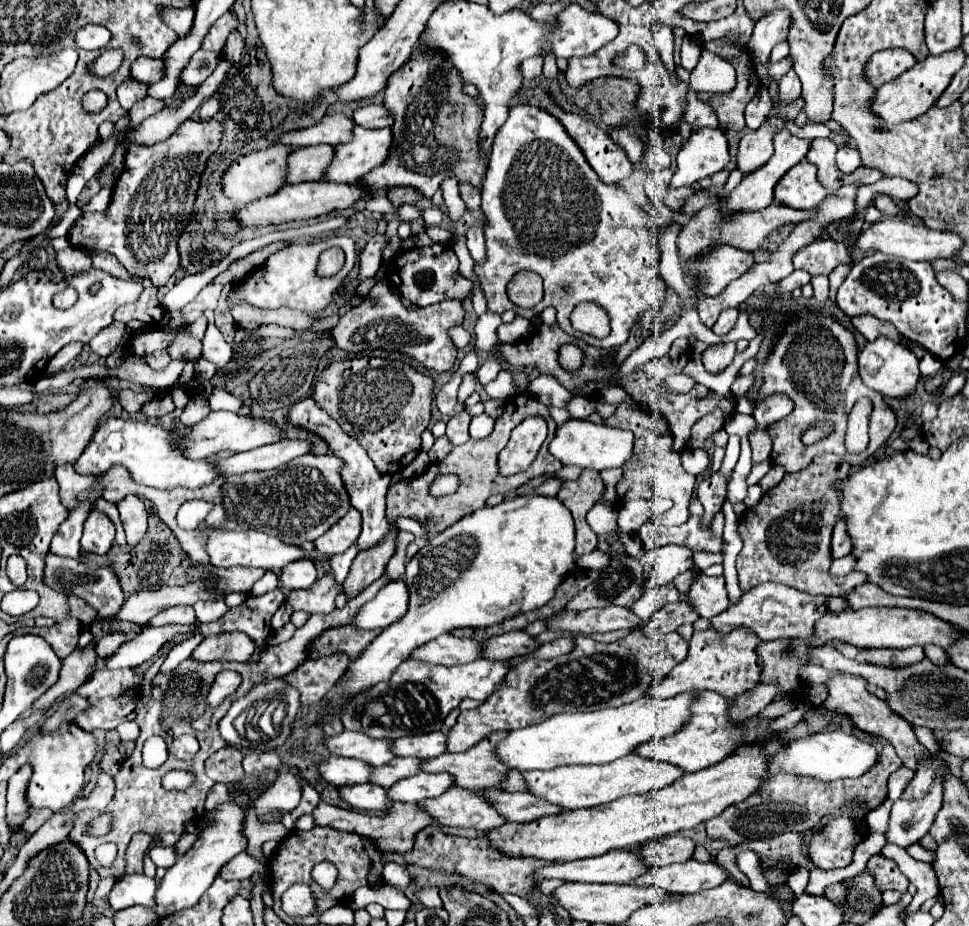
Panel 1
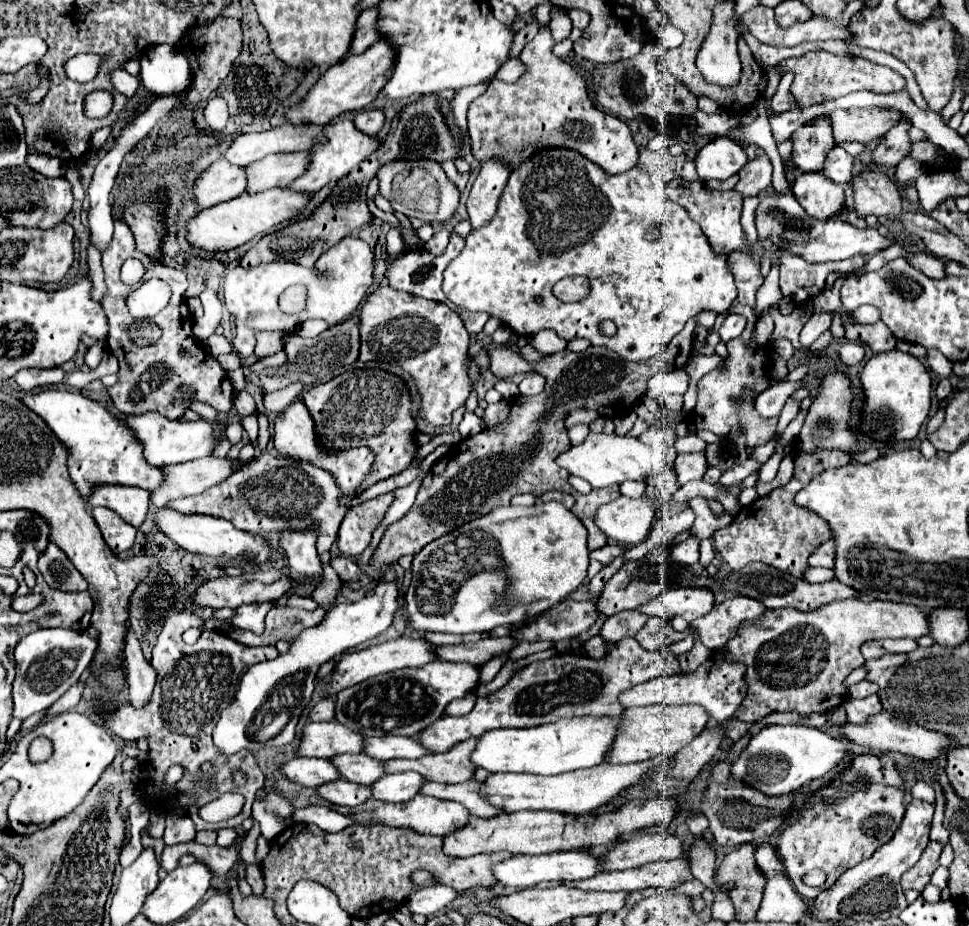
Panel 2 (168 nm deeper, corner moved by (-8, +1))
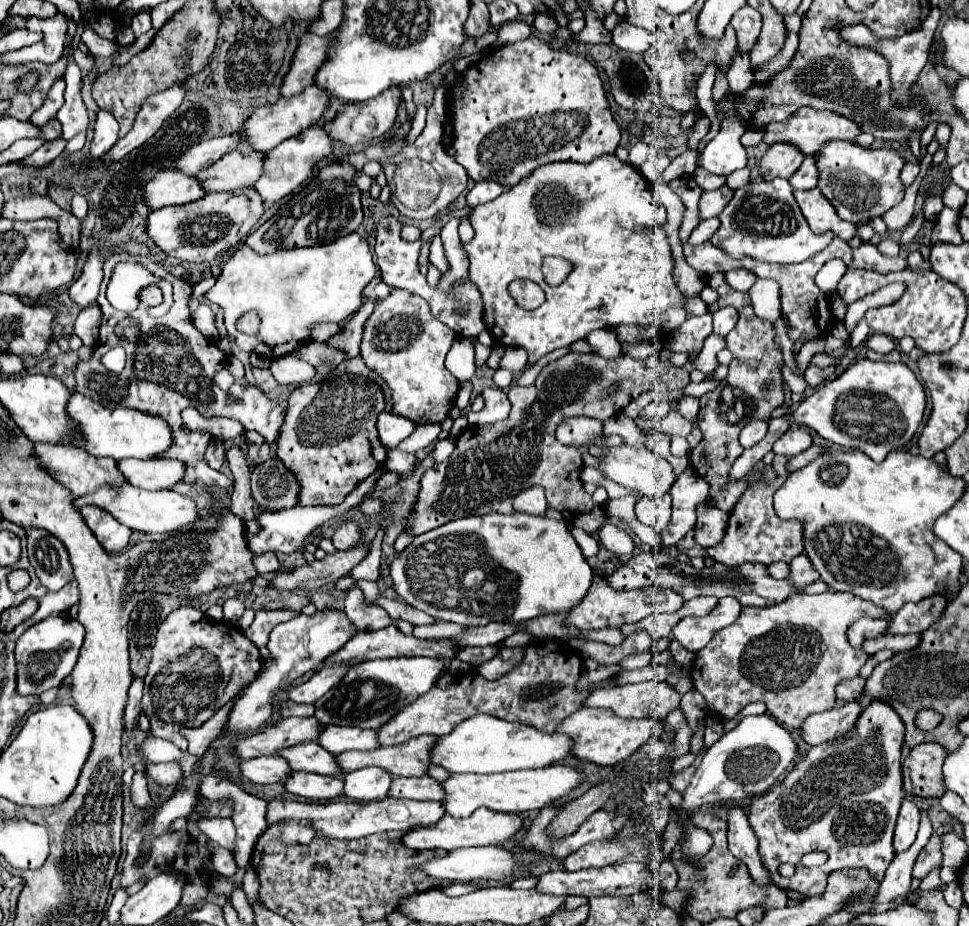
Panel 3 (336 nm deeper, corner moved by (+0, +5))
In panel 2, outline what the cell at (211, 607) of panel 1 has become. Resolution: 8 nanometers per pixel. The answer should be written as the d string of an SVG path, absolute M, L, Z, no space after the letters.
M263 602L263 604L247 604L247 606L239 606L237 614L233 620L229 620L229 624L233 624L235 628L249 628L251 632L261 632L265 630L265 614L269 612L271 604Z

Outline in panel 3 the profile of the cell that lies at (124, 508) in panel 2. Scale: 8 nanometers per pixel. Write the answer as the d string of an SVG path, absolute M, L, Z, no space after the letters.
M35 444L37 448L37 456L41 460L41 466L53 476L57 478L65 488L69 488L73 492L73 496L81 498L87 494L97 492L103 486L113 486L113 484L127 484L127 478L121 474L121 470L117 468L115 460L109 458L97 458L89 452L83 452L79 448L73 446L51 446L51 444Z

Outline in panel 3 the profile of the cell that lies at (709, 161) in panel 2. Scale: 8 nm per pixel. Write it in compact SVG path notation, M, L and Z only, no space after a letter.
M723 98L719 106L725 112L721 132L703 148L697 166L711 174L729 176L731 172L747 166L747 152L741 146L741 136L745 134L747 126L743 118L739 118L733 98Z

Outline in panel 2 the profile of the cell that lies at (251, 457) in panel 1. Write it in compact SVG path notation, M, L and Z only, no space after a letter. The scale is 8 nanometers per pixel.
M205 456L193 462L185 462L185 464L161 466L165 480L161 488L151 492L151 502L161 508L169 500L199 494L205 488L211 488L213 484L219 484L225 478L229 478L231 472L237 470L237 464L239 464L237 460Z

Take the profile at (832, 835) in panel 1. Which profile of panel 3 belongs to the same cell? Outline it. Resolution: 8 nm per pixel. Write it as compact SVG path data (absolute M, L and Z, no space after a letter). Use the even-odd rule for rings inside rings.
M871 702L861 720L857 720L857 728L845 736L845 740L837 740L833 744L813 746L805 758L801 758L795 768L777 784L765 792L765 796L757 796L751 802L749 824L757 832L761 856L765 866L769 868L773 882L785 892L797 892L801 896L815 896L825 890L827 876L839 868L865 866L883 880L889 862L893 860L893 830L899 806L903 802L903 772L901 772L901 746L903 746L905 726L899 716L881 702ZM809 852L825 852L829 858L823 866L805 868L799 860ZM791 862L797 866L793 878L783 878L779 874L779 864Z

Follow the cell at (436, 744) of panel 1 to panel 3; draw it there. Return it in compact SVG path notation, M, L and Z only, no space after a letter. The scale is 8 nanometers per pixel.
M325 726L325 732L321 734L319 744L333 752L341 754L347 750L373 750L379 748L379 738L375 730L361 730L361 728L337 728L337 726Z

